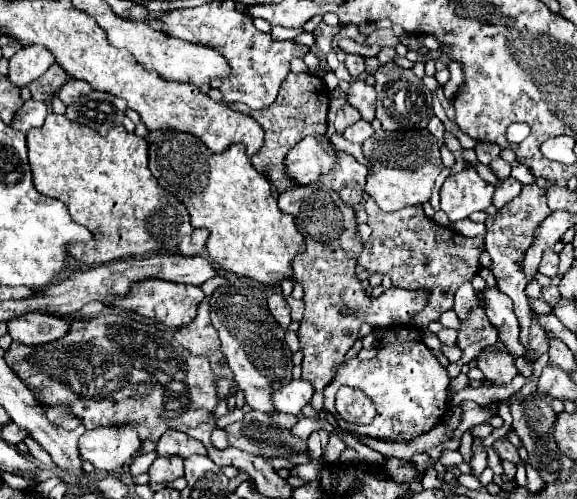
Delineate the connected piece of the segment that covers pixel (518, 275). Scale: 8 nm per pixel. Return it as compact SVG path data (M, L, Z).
M528 184L524 186L522 194L518 198L514 198L512 202L508 202L504 208L500 208L494 216L488 216L486 220L486 250L492 256L492 274L496 278L498 288L508 294L514 302L514 312L516 318L520 322L520 342L526 348L526 354L530 354L530 324L532 324L532 308L528 304L528 296L524 294L524 286L526 286L526 274L522 268L524 262L524 254L532 244L534 238L534 230L536 226L550 214L552 210L546 204L546 194L540 186L536 184Z

